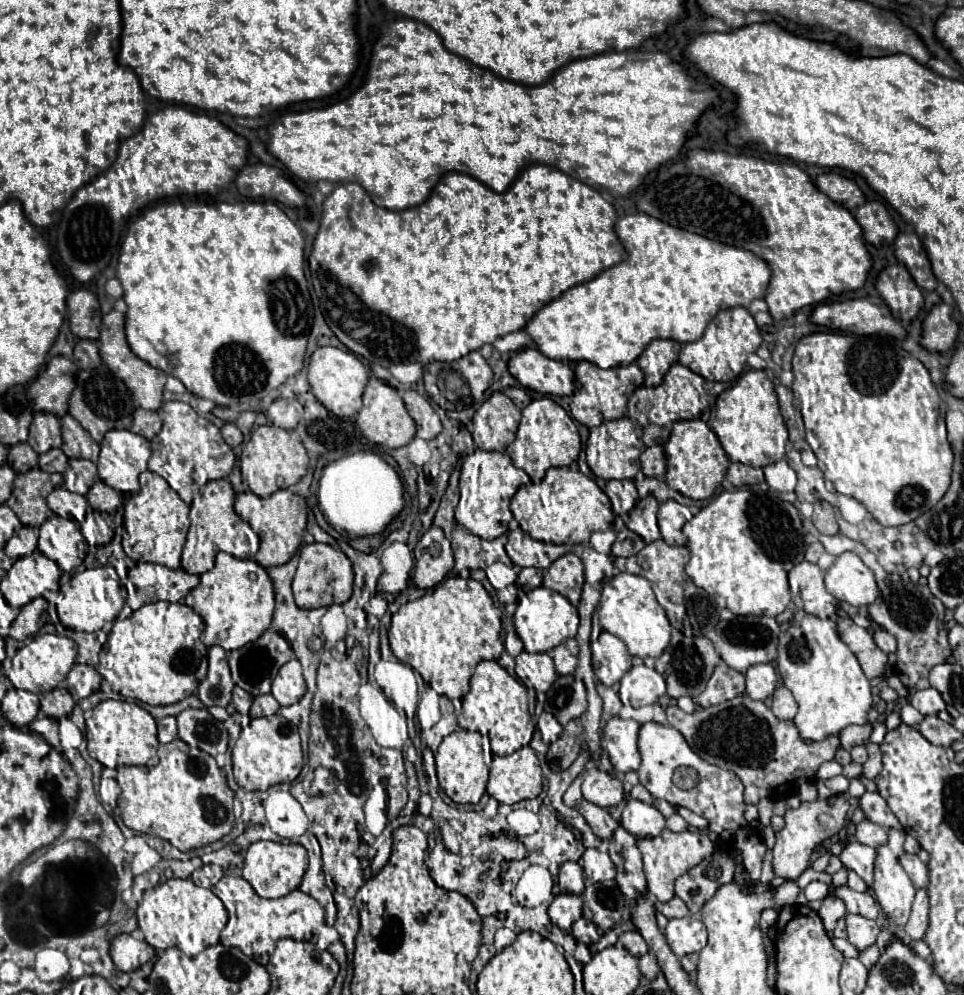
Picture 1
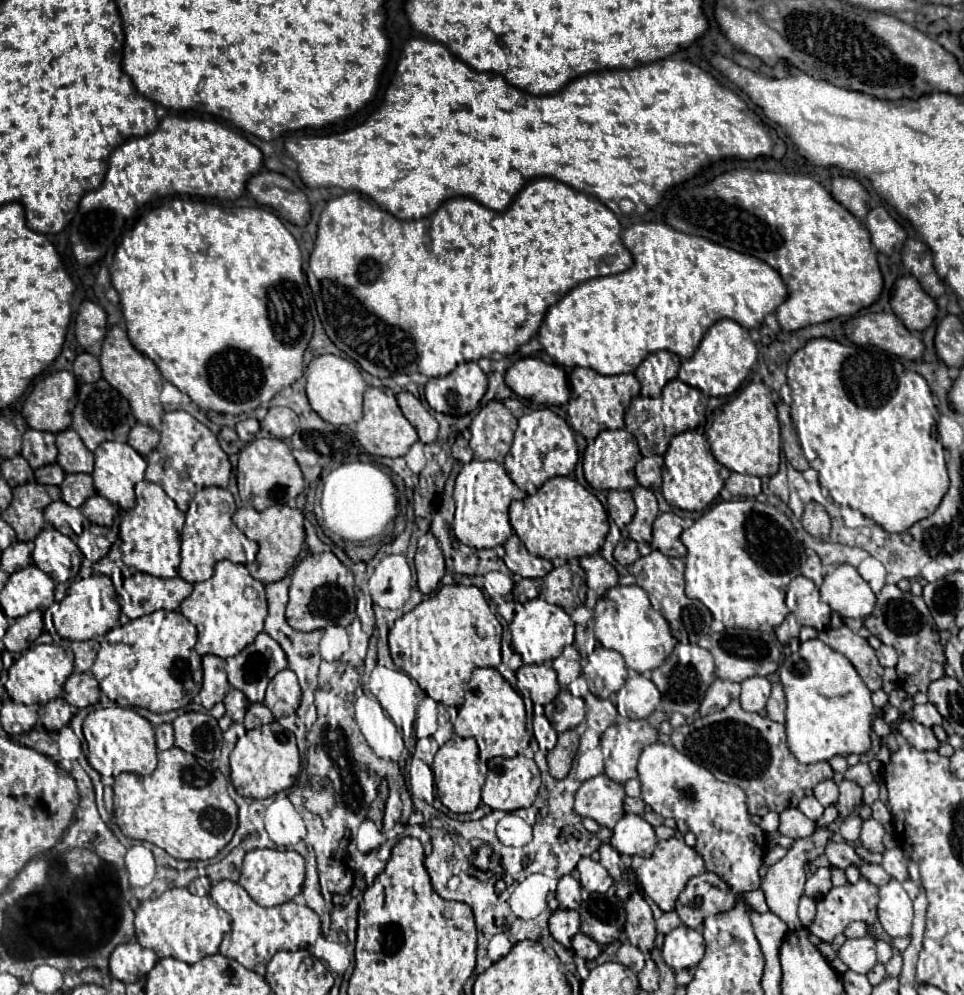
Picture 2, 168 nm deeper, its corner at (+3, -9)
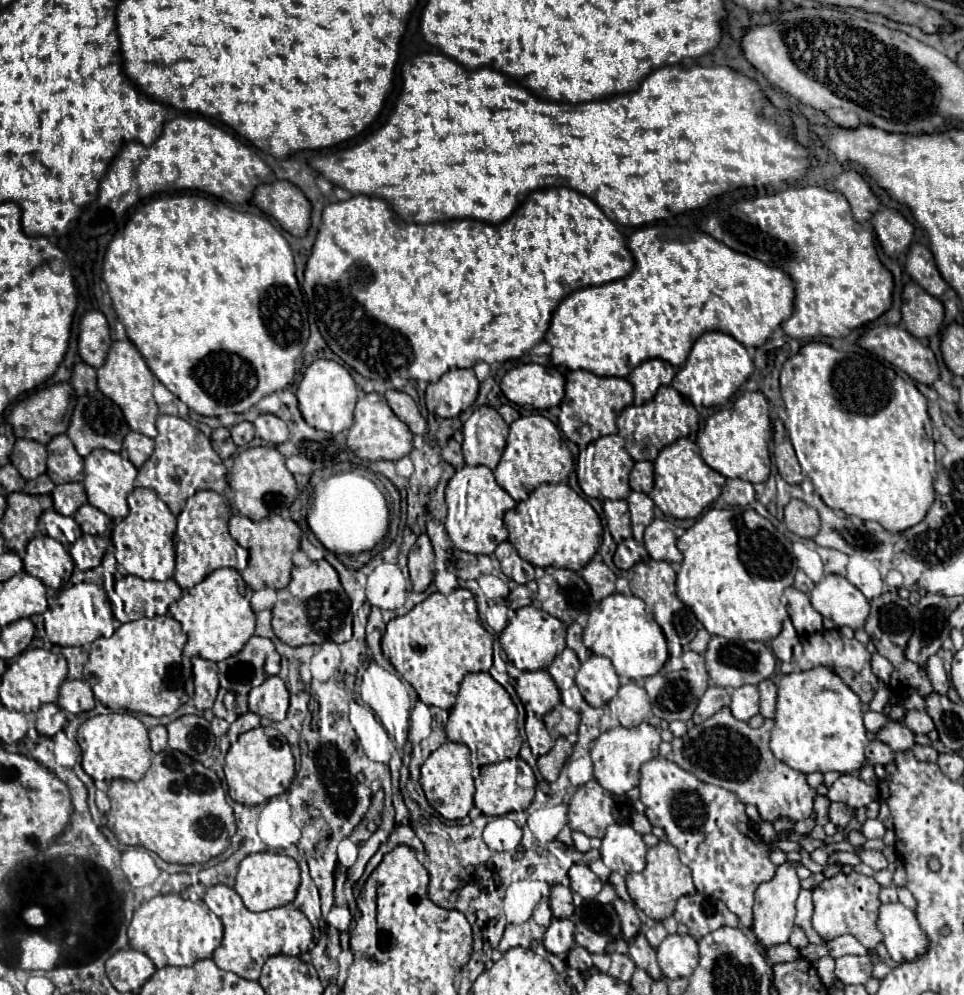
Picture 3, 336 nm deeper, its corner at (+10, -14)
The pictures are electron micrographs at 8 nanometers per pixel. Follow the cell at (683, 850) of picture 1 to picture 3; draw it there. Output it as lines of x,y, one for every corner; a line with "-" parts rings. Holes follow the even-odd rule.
658,842
656,846
652,846
646,854
646,868
638,874
626,874
626,886
630,892
630,898
634,900
634,904
646,912
646,916
650,916
656,922
666,920
668,916
672,916
676,900
688,892
696,892
694,882
692,882
692,872
688,866
684,866
678,860
678,852
670,842

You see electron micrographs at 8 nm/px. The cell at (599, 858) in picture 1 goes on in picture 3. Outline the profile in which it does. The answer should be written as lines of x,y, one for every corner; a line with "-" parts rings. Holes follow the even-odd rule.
574,864
568,872
568,878
572,892
580,894
584,900
592,900
602,890
600,878
586,864

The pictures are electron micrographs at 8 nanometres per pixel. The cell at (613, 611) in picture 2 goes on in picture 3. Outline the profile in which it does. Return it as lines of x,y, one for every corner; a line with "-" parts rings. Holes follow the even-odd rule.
610,594
596,608
590,610
588,626
584,628
584,646
590,648
596,656
606,656
612,660
618,676
630,680
640,680
654,676
668,658
668,648
660,626
646,618
644,602
636,596

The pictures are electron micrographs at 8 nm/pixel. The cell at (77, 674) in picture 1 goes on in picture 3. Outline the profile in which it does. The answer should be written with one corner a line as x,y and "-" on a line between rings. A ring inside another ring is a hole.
66,678
64,684
60,686
58,706
66,712
72,712
72,714
92,710
94,708
94,694
92,694
90,684
86,680

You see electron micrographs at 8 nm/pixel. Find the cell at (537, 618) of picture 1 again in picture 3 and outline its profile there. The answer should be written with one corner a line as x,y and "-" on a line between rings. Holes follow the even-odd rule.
524,606
516,610
514,618
502,630
500,644
518,670
542,670
566,648
566,624
536,606

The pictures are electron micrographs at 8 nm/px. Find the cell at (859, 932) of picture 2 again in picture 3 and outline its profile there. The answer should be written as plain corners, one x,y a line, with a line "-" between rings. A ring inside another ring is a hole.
848,934
830,940
826,946
828,946
832,958
840,958
840,956
844,956
844,954
860,954
860,956
862,956
862,954
868,952
854,936
848,936

